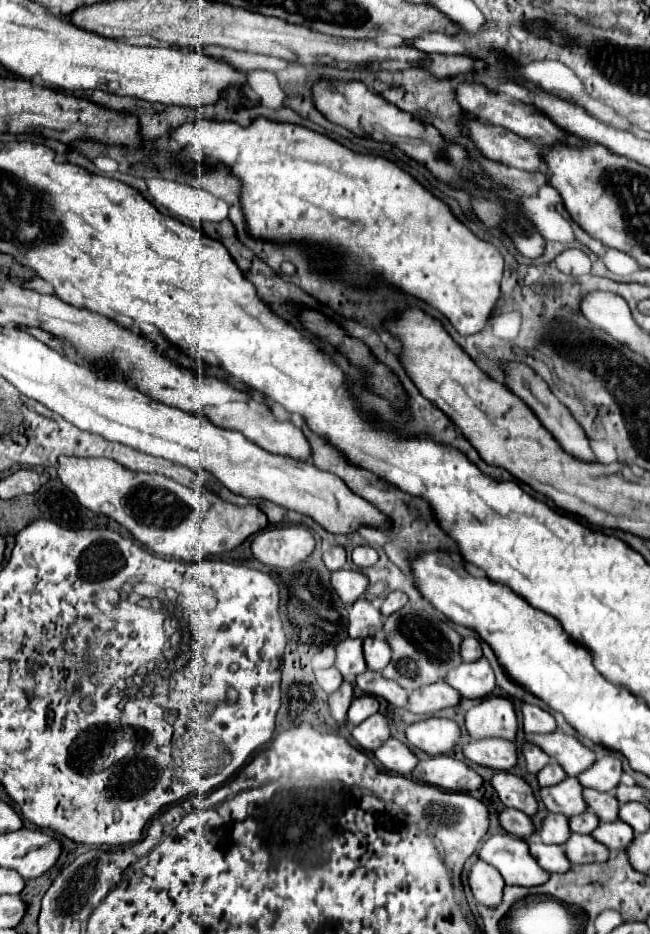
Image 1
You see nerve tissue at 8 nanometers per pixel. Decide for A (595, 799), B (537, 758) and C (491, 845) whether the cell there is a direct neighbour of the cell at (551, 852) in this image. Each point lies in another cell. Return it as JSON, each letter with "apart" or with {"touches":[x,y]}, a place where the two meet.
{"A":"apart","B":"apart","C":{"touches":[535,860]}}

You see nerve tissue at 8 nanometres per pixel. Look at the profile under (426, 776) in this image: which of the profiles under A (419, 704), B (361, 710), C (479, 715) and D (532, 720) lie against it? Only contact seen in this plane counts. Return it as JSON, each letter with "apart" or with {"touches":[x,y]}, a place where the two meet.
{"A":"apart","B":"apart","C":"apart","D":"apart"}

